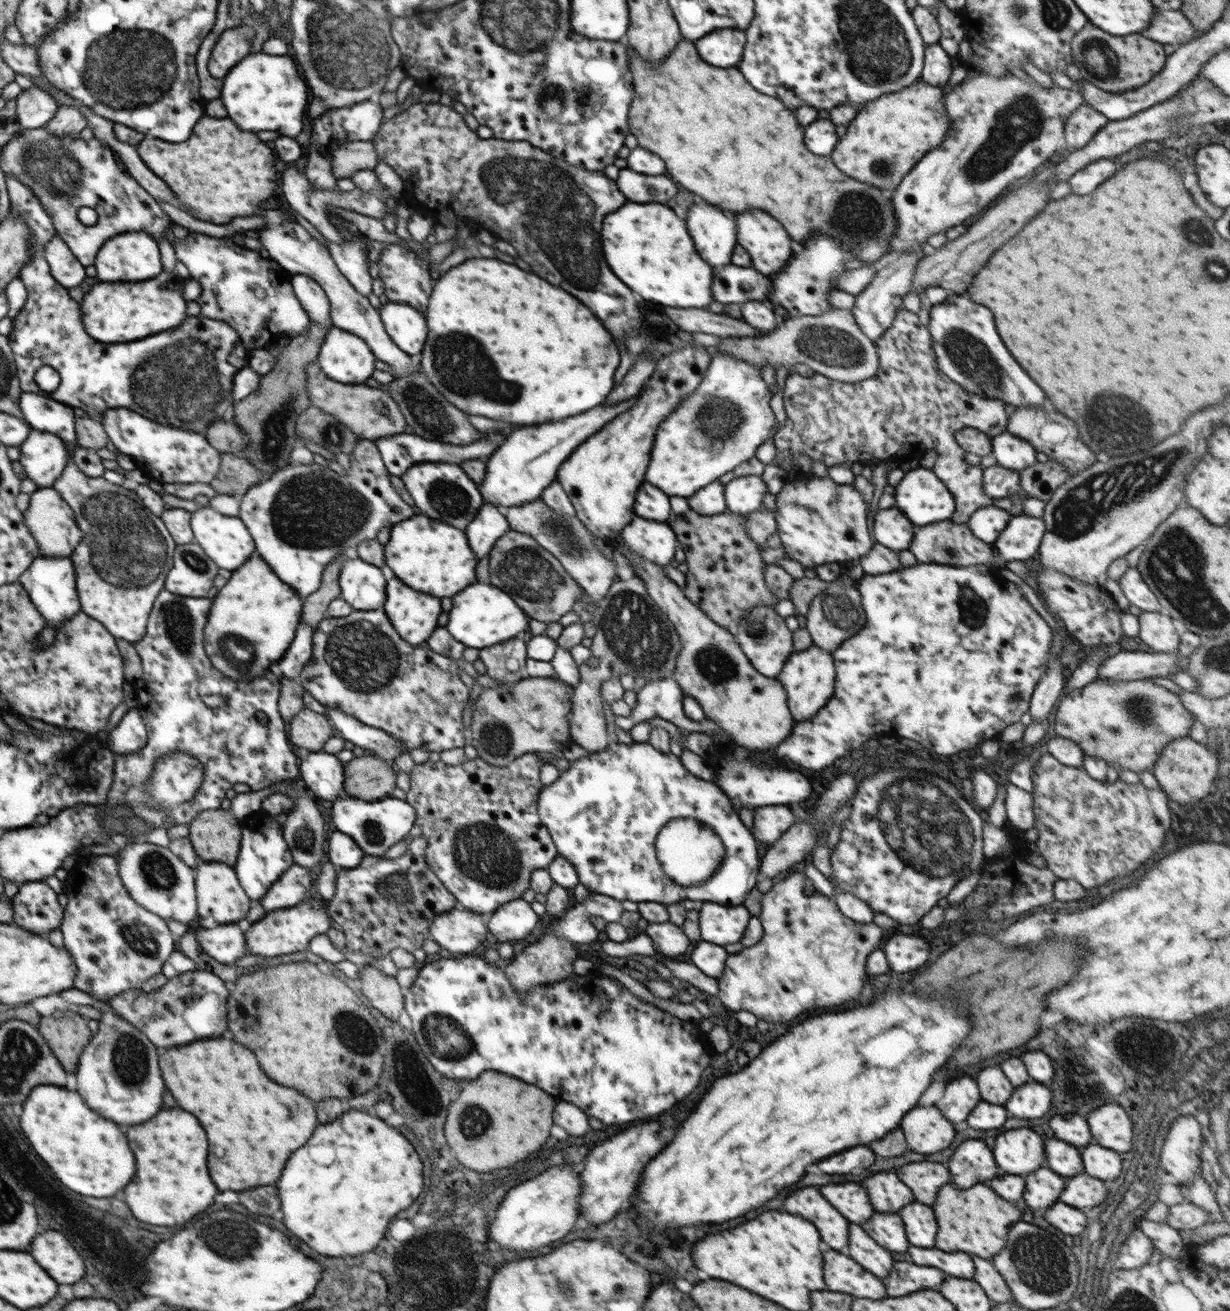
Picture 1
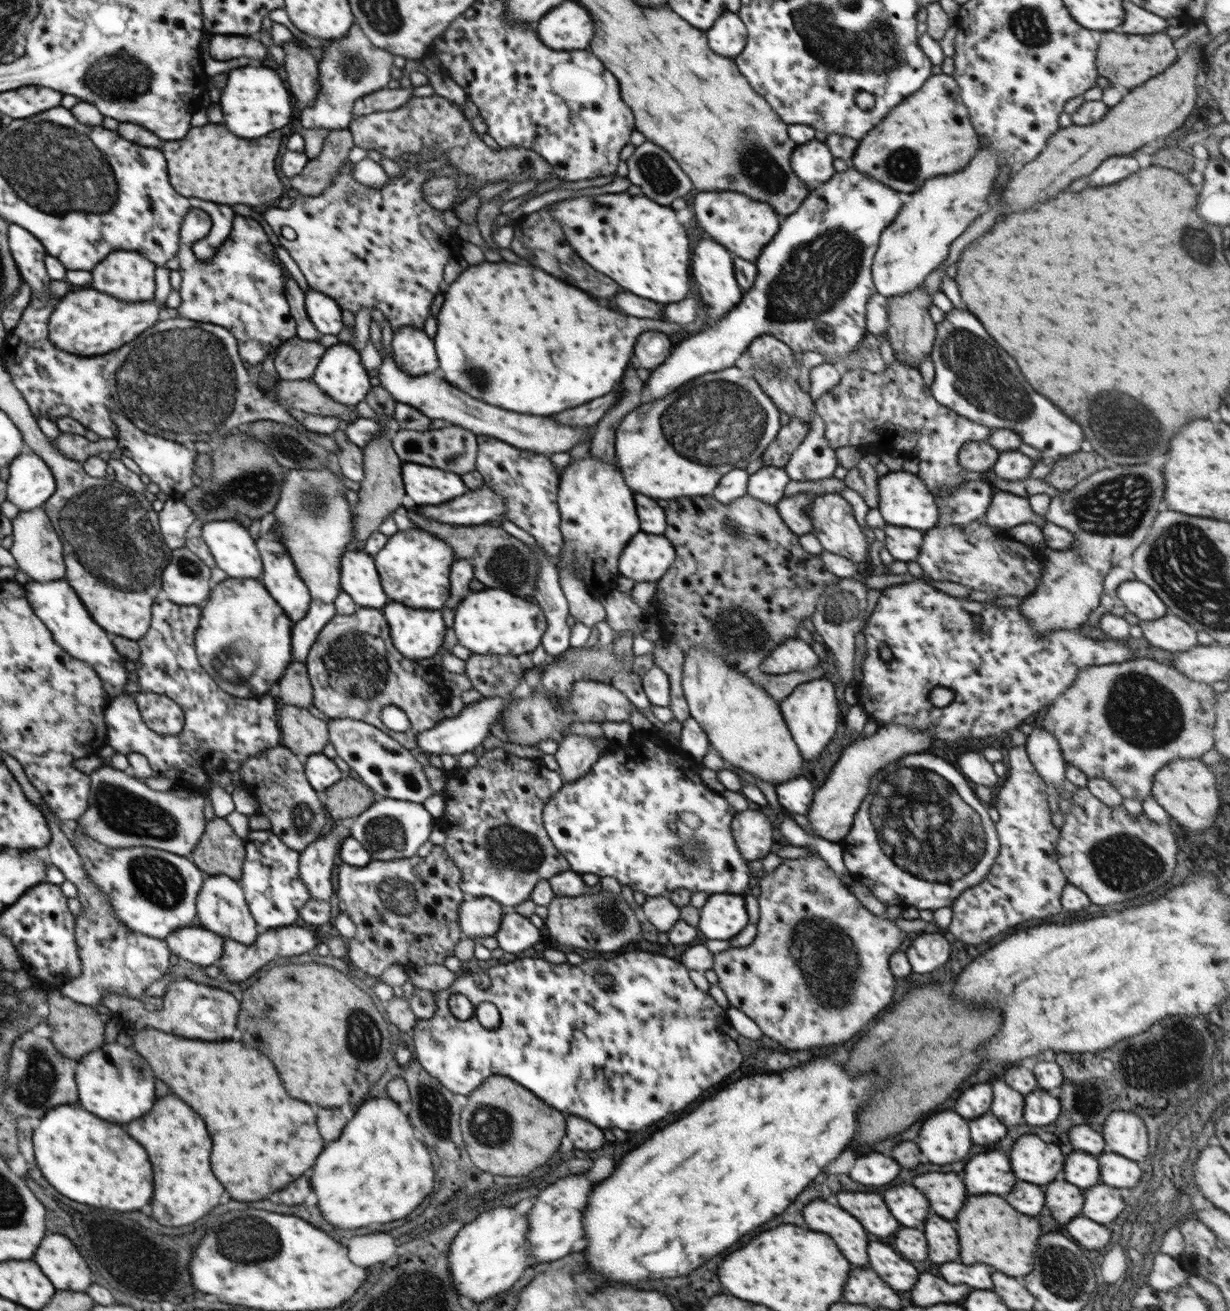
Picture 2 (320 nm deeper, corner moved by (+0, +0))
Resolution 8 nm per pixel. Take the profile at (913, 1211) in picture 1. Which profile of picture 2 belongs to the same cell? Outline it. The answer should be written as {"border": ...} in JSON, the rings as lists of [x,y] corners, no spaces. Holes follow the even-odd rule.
{"border":[[[930,1212],[924,1232],[928,1238],[928,1254],[932,1262],[944,1264],[944,1262],[958,1260],[958,1252],[960,1252],[958,1236],[948,1220]]]}

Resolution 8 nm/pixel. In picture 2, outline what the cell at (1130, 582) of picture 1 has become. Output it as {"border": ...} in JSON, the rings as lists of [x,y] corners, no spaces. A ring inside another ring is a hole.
{"border":[[[1136,579],[1122,582],[1117,588],[1117,597],[1140,621],[1156,620],[1169,613],[1156,591]]]}

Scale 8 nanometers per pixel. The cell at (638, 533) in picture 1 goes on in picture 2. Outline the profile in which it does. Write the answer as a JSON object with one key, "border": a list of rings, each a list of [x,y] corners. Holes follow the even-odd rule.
{"border":[[[637,532],[619,556],[620,576],[637,582],[660,580],[672,566],[675,550],[664,536]]]}

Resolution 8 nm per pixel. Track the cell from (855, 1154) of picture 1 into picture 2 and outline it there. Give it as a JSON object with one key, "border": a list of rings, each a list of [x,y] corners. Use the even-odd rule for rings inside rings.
{"border":[[[872,1152],[872,1154],[860,1156],[854,1162],[850,1170],[850,1178],[866,1186],[884,1186],[892,1182],[898,1176],[898,1172],[900,1172],[900,1166],[892,1158]]]}

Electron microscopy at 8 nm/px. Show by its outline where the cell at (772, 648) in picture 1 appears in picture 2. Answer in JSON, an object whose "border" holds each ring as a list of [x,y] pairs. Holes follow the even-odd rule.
{"border":[[[787,638],[781,642],[759,666],[766,674],[790,674],[812,670],[819,666],[819,657],[812,647],[797,638]]]}

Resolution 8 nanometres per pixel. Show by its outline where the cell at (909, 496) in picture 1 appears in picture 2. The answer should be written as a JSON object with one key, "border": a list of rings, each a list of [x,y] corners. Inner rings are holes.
{"border":[[[896,471],[881,476],[878,481],[879,502],[876,507],[887,524],[916,528],[921,532],[936,527],[939,521],[940,509],[938,509],[937,497],[920,480],[916,474]]]}

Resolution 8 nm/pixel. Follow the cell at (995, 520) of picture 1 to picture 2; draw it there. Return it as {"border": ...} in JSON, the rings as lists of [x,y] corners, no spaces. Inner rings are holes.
{"border":[[[1001,490],[993,494],[990,507],[983,520],[988,526],[996,526],[1001,529],[1004,535],[1018,524],[1031,522],[1042,529],[1047,523],[1045,518],[1032,512],[1026,497]]]}

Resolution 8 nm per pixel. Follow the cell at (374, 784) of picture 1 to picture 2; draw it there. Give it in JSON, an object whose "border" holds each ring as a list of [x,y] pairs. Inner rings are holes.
{"border":[[[345,774],[322,797],[323,807],[334,821],[350,821],[362,814],[373,802],[374,792],[364,783]]]}

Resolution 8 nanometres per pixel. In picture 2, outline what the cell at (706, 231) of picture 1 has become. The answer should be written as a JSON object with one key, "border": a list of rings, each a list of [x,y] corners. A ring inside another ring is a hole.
{"border":[[[702,240],[698,244],[694,256],[692,256],[692,278],[694,278],[694,286],[700,294],[700,302],[706,304],[708,308],[714,308],[714,310],[706,310],[708,322],[720,320],[734,309],[742,299],[743,291],[735,277],[733,258],[732,253],[712,240]]]}

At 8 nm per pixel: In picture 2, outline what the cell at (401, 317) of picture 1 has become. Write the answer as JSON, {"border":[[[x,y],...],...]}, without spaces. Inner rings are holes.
{"border":[[[401,326],[393,331],[393,358],[404,373],[418,376],[439,368],[439,358],[433,340],[414,326]]]}

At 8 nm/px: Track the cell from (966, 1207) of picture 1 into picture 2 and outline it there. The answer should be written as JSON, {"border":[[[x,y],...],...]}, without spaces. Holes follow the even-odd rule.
{"border":[[[970,1196],[960,1210],[956,1218],[956,1232],[960,1236],[960,1256],[962,1264],[972,1266],[972,1264],[988,1264],[994,1266],[998,1272],[1008,1274],[1012,1278],[1016,1276],[1028,1276],[1032,1272],[1032,1258],[1034,1250],[1038,1246],[1040,1238],[1040,1224],[1026,1216],[1016,1212],[1006,1200],[1000,1196]]]}

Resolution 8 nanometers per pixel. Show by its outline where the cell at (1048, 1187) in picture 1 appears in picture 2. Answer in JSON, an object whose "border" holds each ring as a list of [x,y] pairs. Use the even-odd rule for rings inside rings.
{"border":[[[1050,1182],[1046,1186],[1046,1208],[1060,1224],[1066,1224],[1070,1222],[1070,1218],[1083,1215],[1082,1204],[1084,1204],[1082,1190],[1072,1186],[1070,1182]]]}

